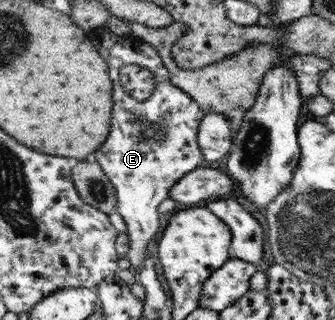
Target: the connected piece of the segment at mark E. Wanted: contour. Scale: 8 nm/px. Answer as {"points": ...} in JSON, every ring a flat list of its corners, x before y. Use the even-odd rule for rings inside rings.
{"points":[[101,28,94,30,98,34,94,36,94,42,98,42,98,50,102,50,106,58,110,58,110,74,114,74,114,102,118,102,118,106,114,106,114,130,110,130,106,146,102,146,102,150,96,150,94,156,116,188,116,212,120,213,128,226,126,232,130,242,127,259,132,264,130,271,137,275,141,266,144,266,142,254,148,246,148,240,158,232,158,204,169,199,170,190,182,177,205,162,205,156,197,142,197,134,205,114,191,95,170,82,169,70,151,44,138,41,130,35,103,32],[126,64,144,66,156,77,154,92,142,102,134,100,118,82,120,67]]}

